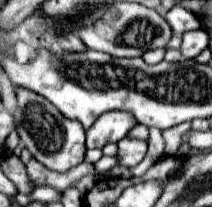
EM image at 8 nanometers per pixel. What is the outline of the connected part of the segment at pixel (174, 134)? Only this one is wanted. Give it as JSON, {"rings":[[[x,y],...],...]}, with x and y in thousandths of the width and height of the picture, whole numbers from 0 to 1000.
{"rings":[[[873,589],[873,599],[835,599],[835,609],[816,609],[816,618],[797,618],[797,628],[769,638],[769,667],[778,667],[778,744],[788,754],[825,754],[835,744],[844,705],[854,705],[854,657],[873,638],[892,638],[892,628],[901,628],[901,589]]]}

